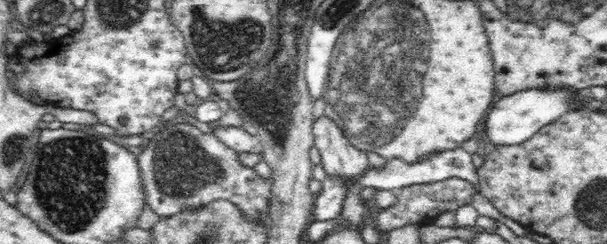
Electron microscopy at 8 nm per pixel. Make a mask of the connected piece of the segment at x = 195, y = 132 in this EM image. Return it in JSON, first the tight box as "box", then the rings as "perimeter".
{"box":[136,122,271,224],"perimeter":[[[187,122],[185,123],[169,123],[162,125],[159,129],[159,132],[143,144],[143,148],[140,148],[136,151],[138,155],[138,165],[141,173],[141,182],[143,183],[143,196],[144,204],[148,204],[155,214],[158,214],[160,218],[169,217],[171,215],[177,214],[180,211],[188,210],[191,207],[200,207],[205,203],[211,202],[216,199],[229,199],[231,202],[237,204],[239,209],[249,217],[250,220],[255,220],[255,223],[261,224],[261,214],[267,213],[268,210],[268,198],[271,195],[271,183],[267,179],[263,179],[259,174],[256,174],[253,170],[253,167],[245,167],[239,164],[239,153],[234,151],[229,147],[219,145],[219,142],[216,142],[210,135],[206,135],[197,129],[194,125],[191,125]]]}

